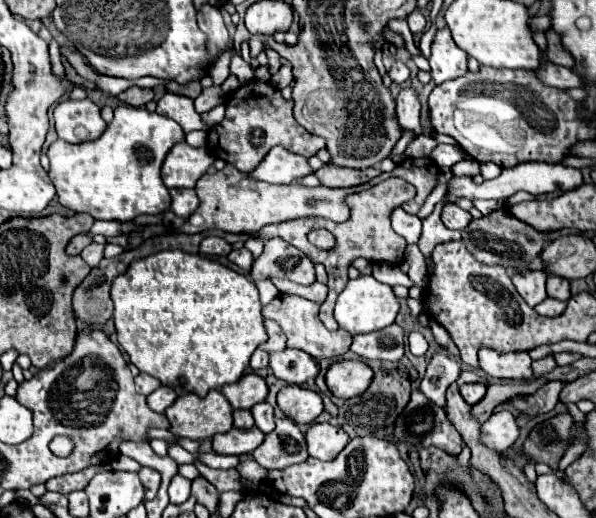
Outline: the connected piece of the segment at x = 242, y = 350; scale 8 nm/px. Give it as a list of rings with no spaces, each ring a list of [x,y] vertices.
[[[163,250],[157,254],[151,254],[149,258],[139,258],[137,262],[133,262],[133,266],[129,266],[129,270],[121,276],[117,276],[111,284],[111,300],[113,300],[113,320],[115,320],[115,328],[117,328],[117,340],[121,344],[121,348],[129,354],[129,360],[145,374],[151,374],[153,378],[157,378],[161,384],[165,386],[179,386],[185,392],[193,392],[197,396],[205,396],[209,390],[213,388],[221,388],[225,384],[237,382],[243,374],[245,368],[249,366],[249,358],[255,352],[255,348],[267,340],[267,332],[263,326],[263,316],[261,316],[261,302],[259,302],[259,294],[257,288],[253,286],[251,280],[247,280],[245,276],[241,276],[239,272],[223,266],[217,260],[205,258],[201,254],[187,254],[183,250]]]

